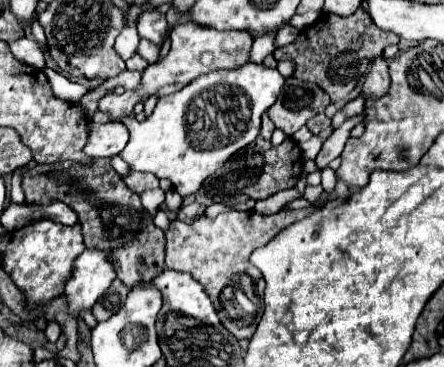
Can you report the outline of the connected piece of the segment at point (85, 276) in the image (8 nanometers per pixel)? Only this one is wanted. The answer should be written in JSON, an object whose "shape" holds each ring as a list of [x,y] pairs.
{"shape":[[[85,250],[73,262],[71,278],[63,286],[63,298],[67,298],[67,312],[77,320],[81,342],[89,342],[91,328],[83,320],[83,312],[89,310],[97,298],[115,280],[115,270],[111,268],[105,252]]]}

